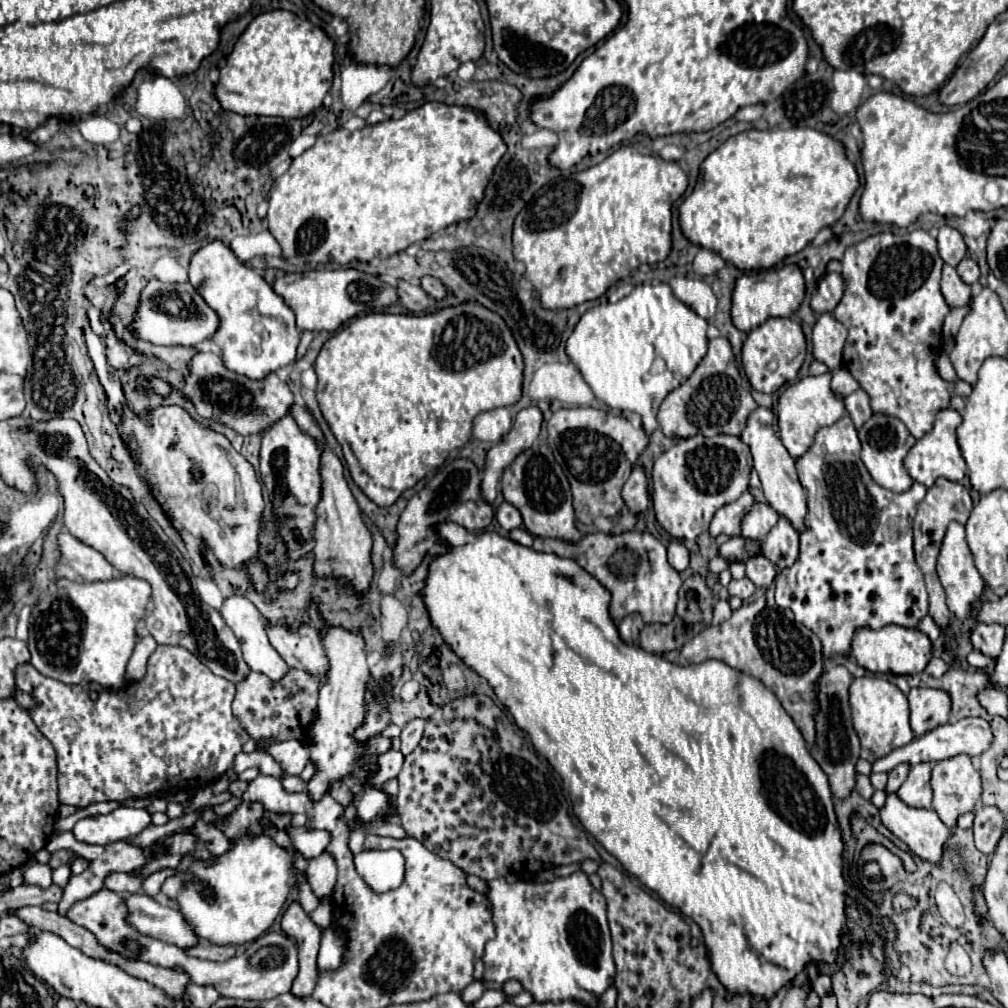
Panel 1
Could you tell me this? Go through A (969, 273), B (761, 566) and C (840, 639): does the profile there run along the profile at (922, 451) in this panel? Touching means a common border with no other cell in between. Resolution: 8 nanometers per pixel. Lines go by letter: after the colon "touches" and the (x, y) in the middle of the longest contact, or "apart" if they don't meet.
A: apart
B: apart
C: touches (921, 483)

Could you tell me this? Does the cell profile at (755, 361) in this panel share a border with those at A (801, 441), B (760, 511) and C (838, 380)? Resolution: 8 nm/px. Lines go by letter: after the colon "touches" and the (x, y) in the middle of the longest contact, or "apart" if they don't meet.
A: touches (787, 385)
B: apart
C: apart

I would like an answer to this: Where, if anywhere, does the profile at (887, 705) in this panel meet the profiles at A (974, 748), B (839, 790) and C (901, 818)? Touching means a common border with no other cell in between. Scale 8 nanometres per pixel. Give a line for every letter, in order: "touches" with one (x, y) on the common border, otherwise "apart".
A: touches (893, 750)
B: touches (851, 718)
C: apart

